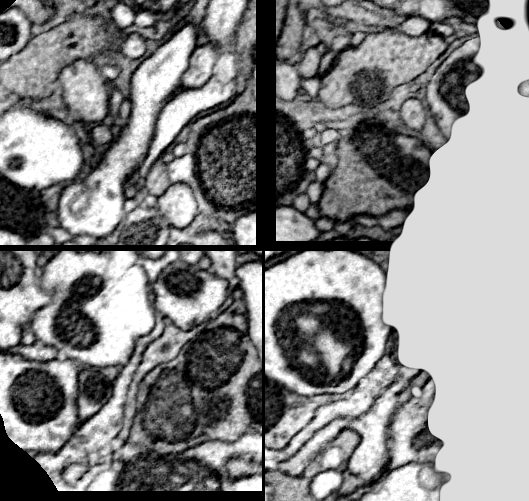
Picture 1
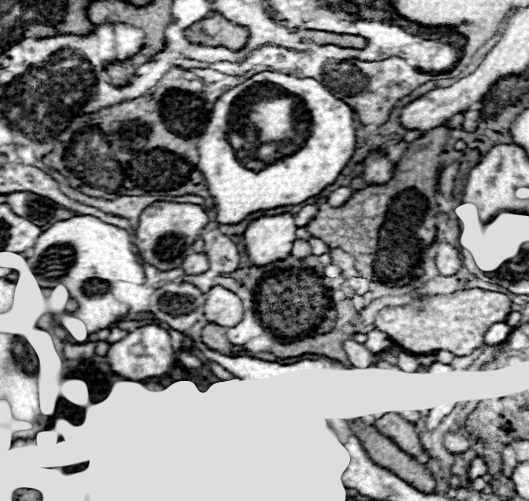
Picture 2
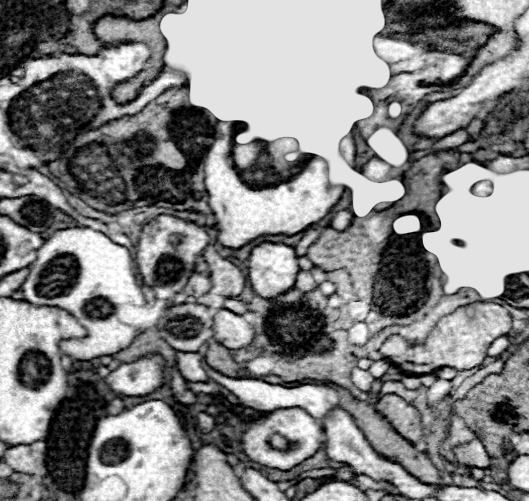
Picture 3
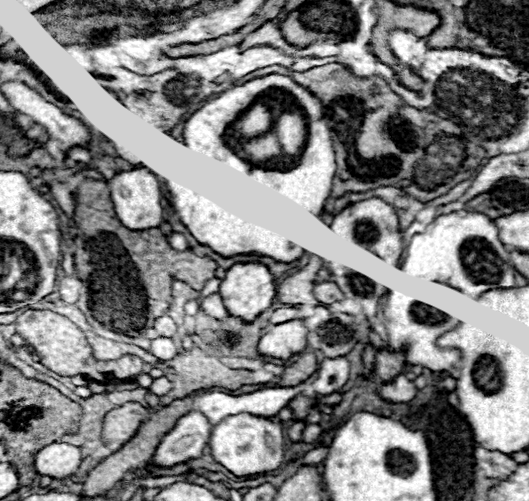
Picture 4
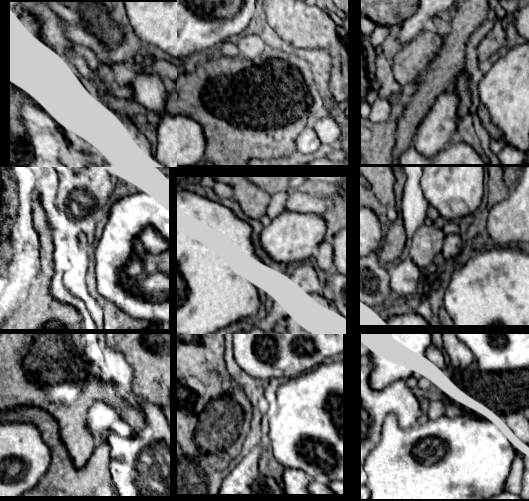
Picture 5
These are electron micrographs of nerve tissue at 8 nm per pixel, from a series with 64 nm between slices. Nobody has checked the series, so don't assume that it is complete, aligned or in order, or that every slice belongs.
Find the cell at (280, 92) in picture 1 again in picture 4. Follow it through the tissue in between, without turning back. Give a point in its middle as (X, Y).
(161, 387)

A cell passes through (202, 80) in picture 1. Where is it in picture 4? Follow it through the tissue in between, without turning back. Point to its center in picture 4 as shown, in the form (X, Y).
(246, 444)

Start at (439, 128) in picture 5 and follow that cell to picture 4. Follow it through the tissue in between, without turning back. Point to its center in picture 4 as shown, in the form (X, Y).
(187, 441)

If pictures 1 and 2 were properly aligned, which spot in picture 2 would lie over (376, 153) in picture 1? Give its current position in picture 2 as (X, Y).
(391, 243)

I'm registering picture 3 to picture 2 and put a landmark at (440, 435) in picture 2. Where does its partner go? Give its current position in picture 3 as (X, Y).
(438, 420)

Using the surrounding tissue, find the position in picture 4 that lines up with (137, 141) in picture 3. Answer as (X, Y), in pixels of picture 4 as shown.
(403, 123)

